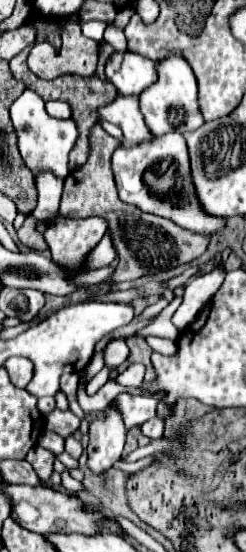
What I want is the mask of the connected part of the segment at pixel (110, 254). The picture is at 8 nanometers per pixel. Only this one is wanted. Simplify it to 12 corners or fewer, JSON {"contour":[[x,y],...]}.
{"contour":[[106,234],[88,256],[88,268],[102,268],[114,260],[116,252]]}

